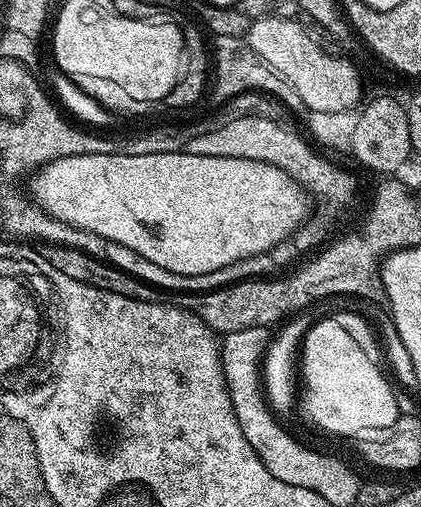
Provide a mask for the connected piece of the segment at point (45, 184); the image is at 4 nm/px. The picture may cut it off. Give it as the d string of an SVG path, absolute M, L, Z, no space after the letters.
M184 150L174 152L158 152L146 156L122 156L121 154L83 154L82 156L66 156L53 162L46 163L31 175L31 201L39 206L45 214L76 226L80 230L89 230L97 234L105 242L117 242L119 246L130 248L138 252L146 260L154 260L158 268L166 268L166 272L178 272L182 276L202 276L206 272L218 272L218 268L226 268L236 261L246 260L248 257L258 256L272 250L279 242L287 242L295 235L300 226L305 225L308 214L309 195L282 168L274 168L274 164L266 164L258 160L242 160L241 158L227 158L226 156L194 156Z

